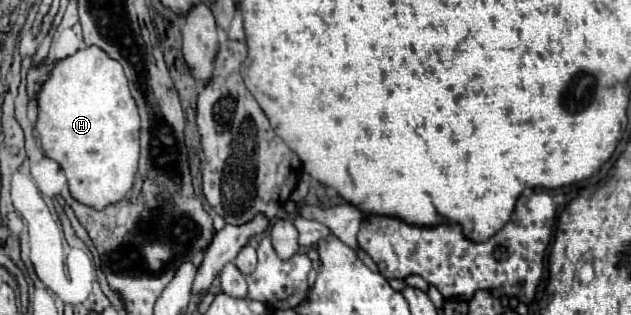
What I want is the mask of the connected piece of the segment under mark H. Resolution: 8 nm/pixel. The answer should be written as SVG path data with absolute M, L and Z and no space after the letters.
M94 45L80 49L54 67L50 81L42 85L38 99L40 107L36 131L42 139L42 149L50 159L60 163L72 197L94 209L104 209L106 205L120 201L134 185L140 155L140 117L130 95L122 65Z

